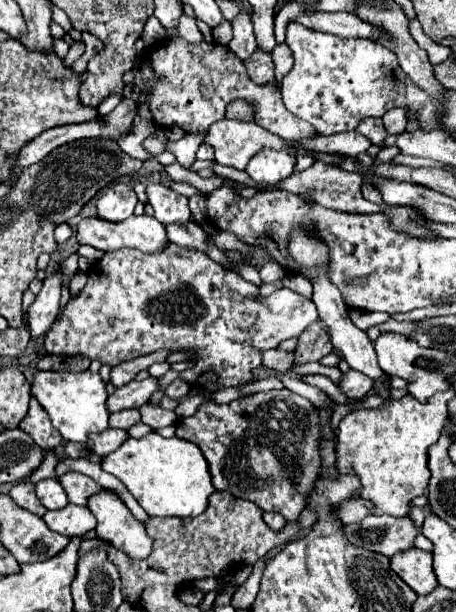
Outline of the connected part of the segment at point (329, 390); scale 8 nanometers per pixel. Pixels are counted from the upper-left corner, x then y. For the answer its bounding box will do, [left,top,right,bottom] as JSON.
[300,375,357,404]

